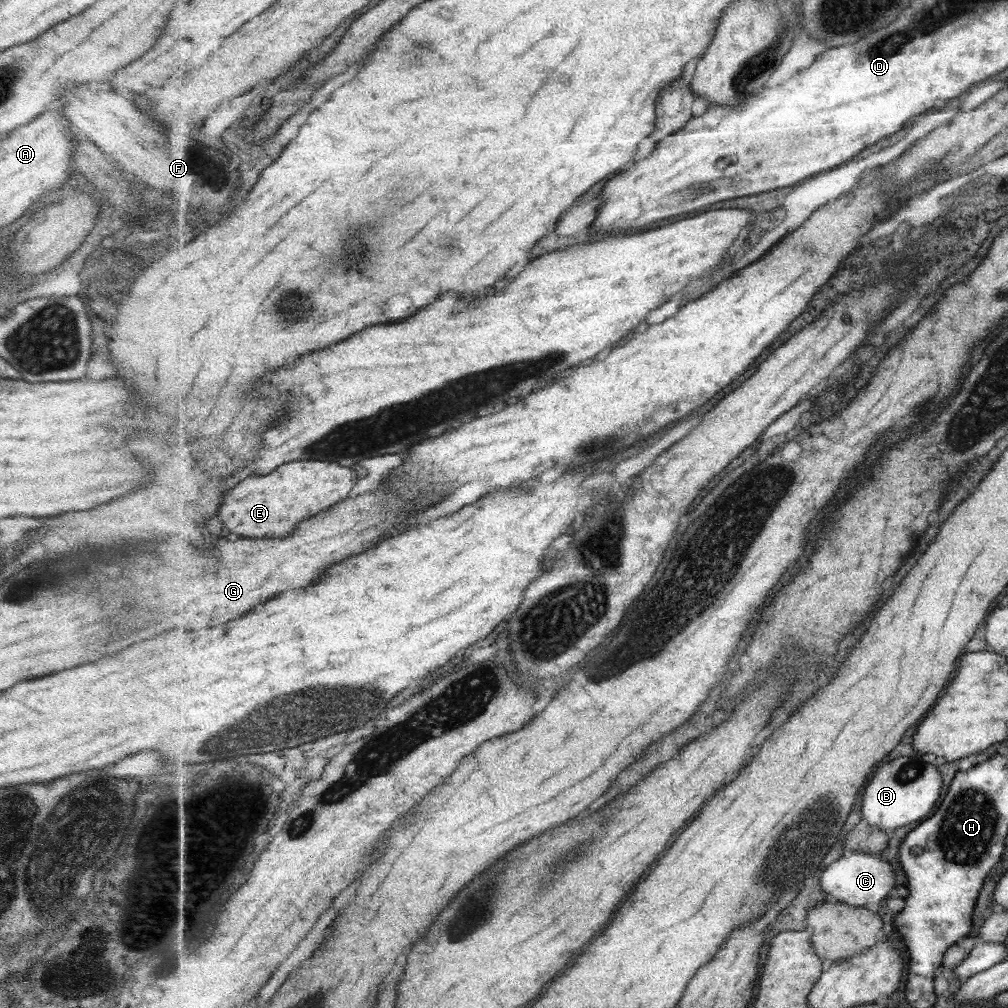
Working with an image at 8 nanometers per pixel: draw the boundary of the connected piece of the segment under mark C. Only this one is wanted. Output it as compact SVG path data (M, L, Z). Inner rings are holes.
M855 852L845 854L825 867L820 878L820 886L827 894L838 902L846 902L851 906L876 907L883 903L895 890L895 868L886 861L881 861L879 855Z

